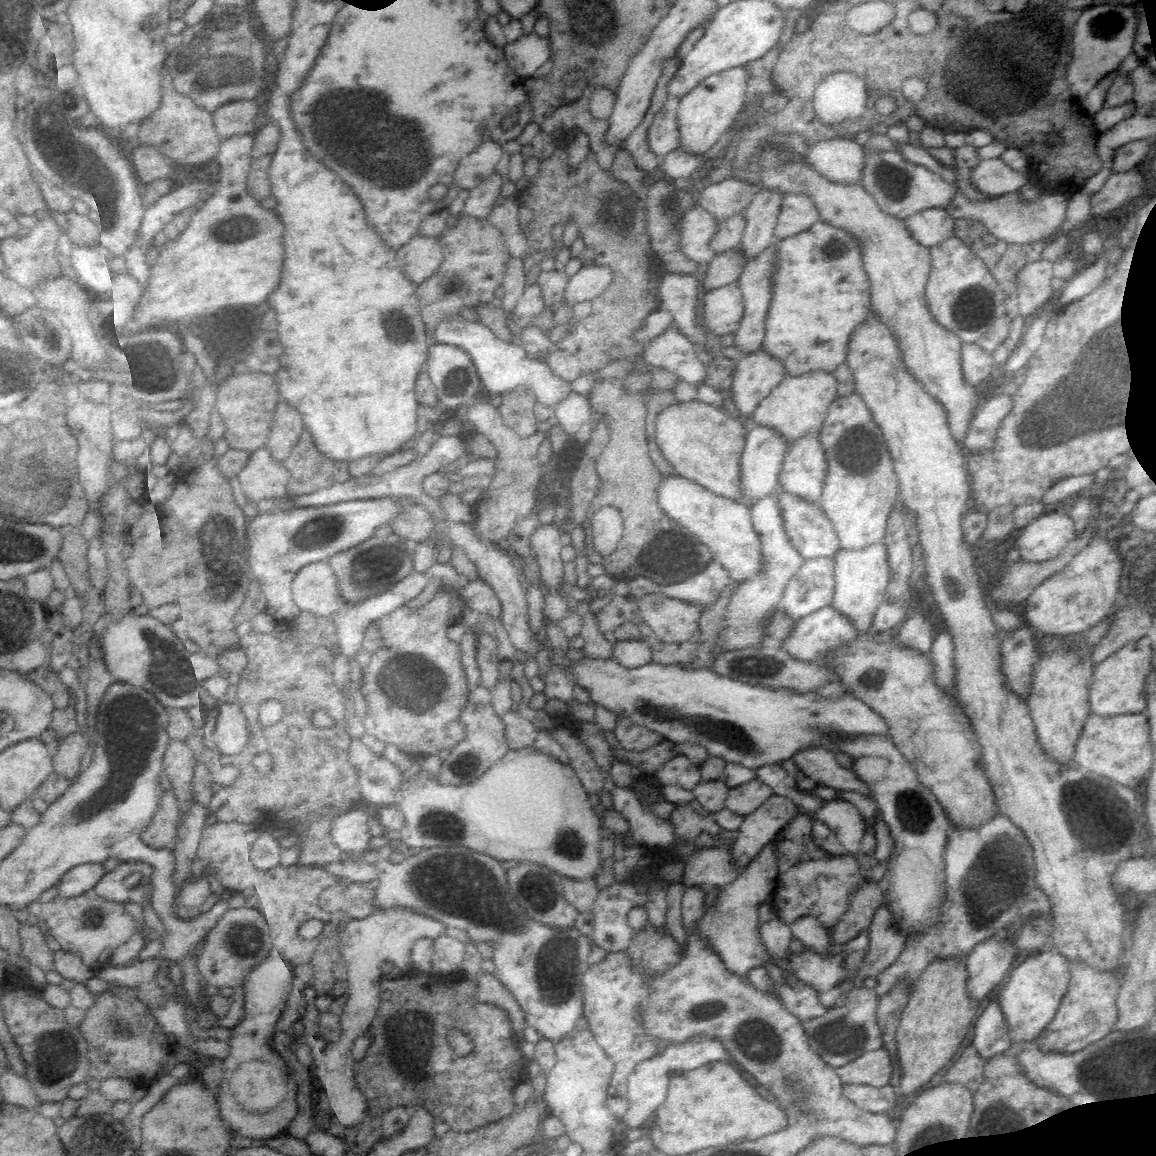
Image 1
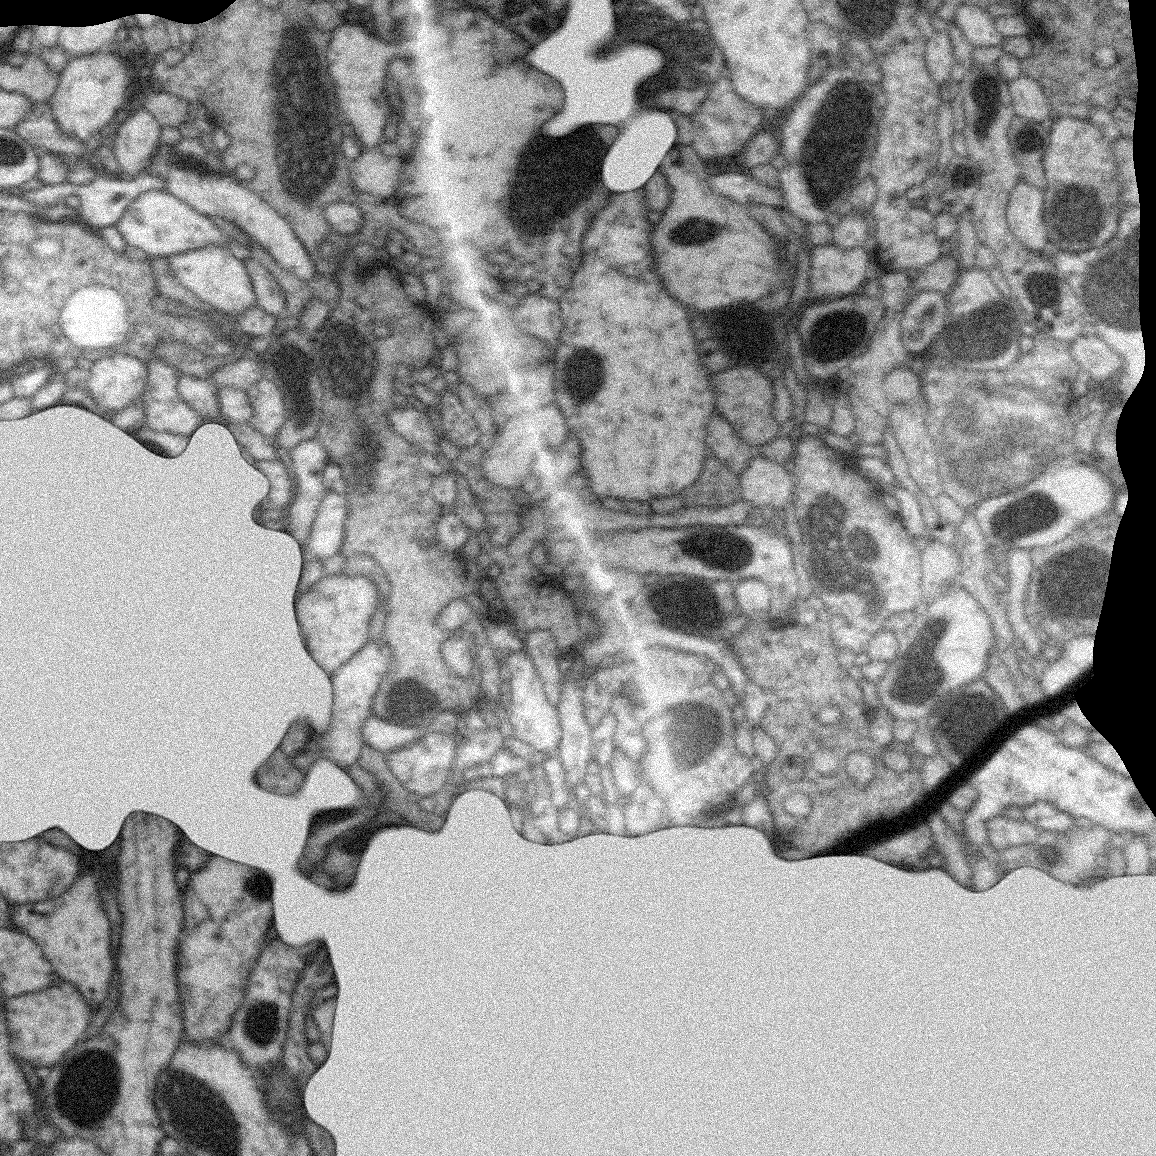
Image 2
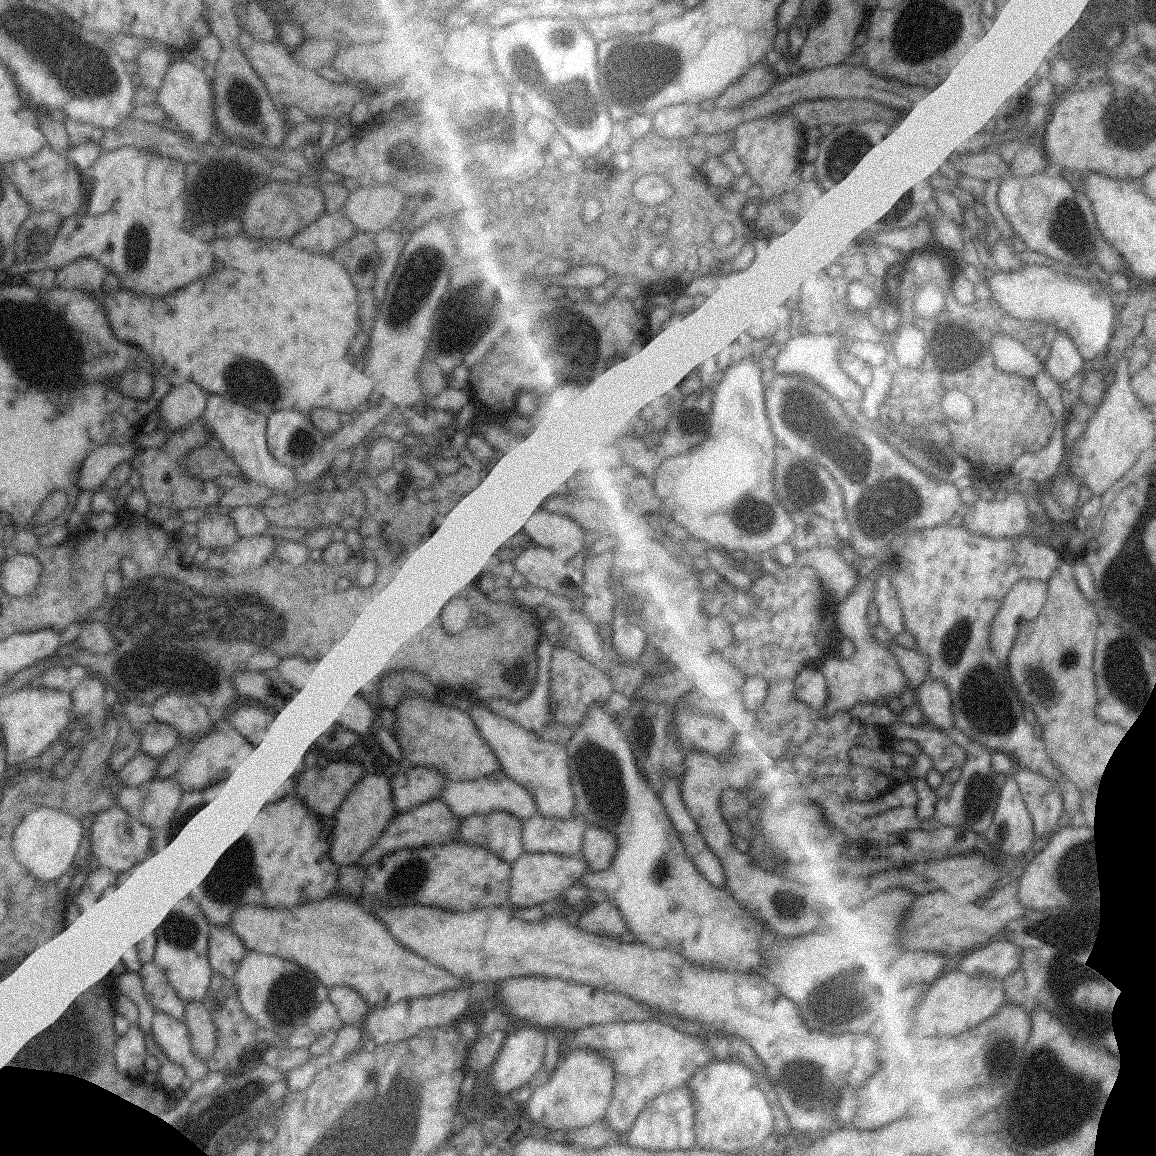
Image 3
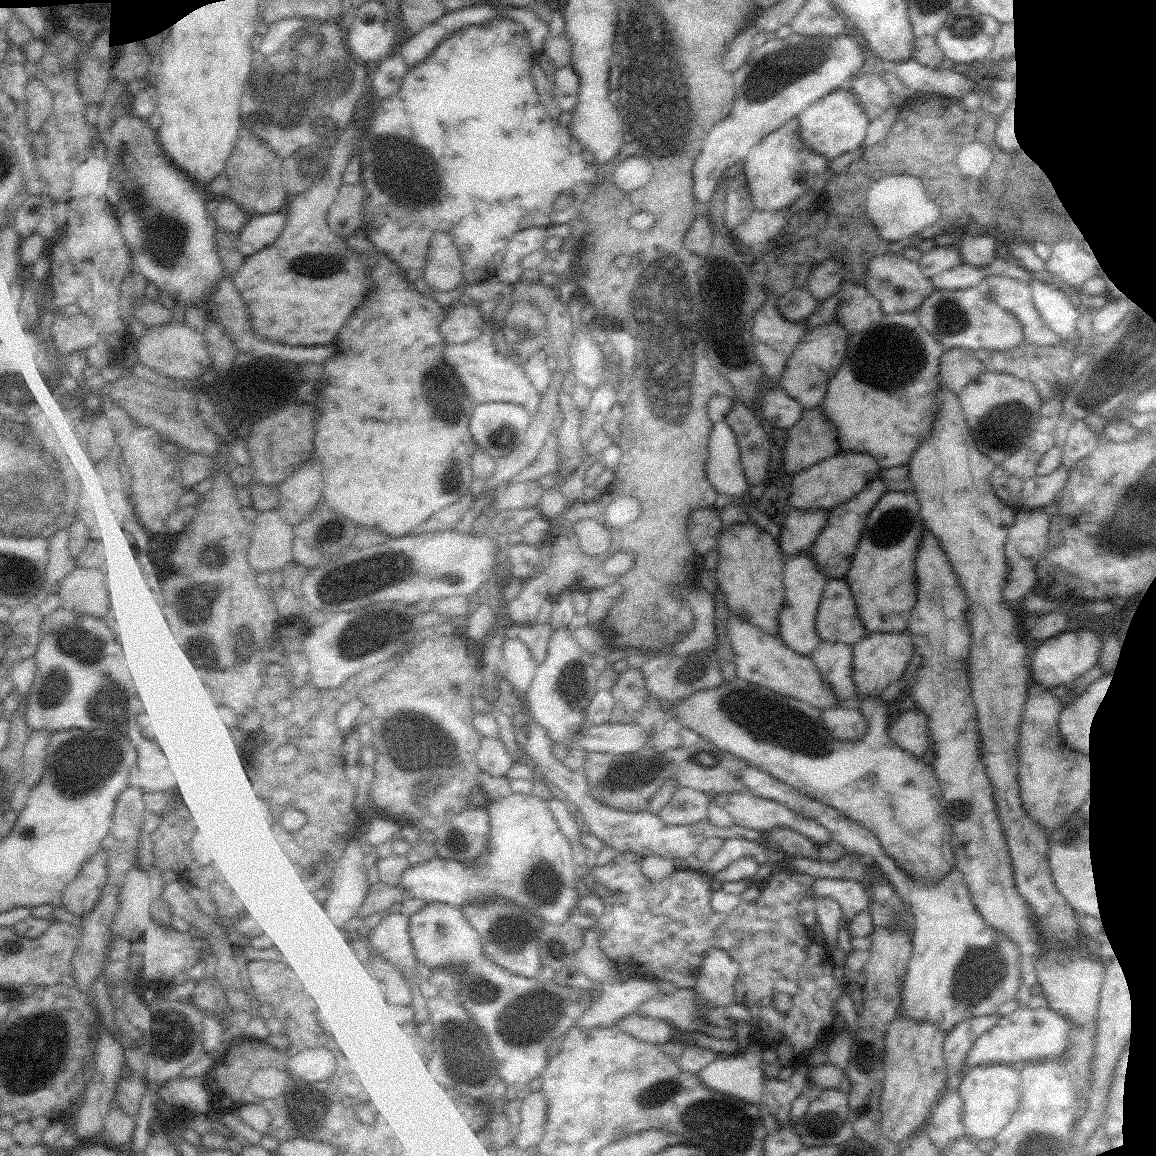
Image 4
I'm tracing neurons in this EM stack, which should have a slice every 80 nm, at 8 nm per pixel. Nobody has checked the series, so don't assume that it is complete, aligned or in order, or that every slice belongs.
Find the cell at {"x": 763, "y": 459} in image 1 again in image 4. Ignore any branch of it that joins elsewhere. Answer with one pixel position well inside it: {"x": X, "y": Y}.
{"x": 799, "y": 530}

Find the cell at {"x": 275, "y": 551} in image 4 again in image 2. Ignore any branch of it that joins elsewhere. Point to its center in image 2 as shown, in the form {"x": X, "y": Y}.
{"x": 767, "y": 485}

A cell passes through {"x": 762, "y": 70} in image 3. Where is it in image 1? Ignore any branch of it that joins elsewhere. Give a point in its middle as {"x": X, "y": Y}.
{"x": 161, "y": 833}

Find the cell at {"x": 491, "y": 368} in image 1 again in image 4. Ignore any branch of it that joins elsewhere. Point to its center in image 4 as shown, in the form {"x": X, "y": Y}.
{"x": 487, "y": 378}

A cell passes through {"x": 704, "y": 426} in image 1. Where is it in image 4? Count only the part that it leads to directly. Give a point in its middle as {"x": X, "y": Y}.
{"x": 750, "y": 565}

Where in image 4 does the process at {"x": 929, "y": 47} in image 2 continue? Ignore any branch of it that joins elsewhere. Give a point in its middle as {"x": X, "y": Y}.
{"x": 39, "y": 103}

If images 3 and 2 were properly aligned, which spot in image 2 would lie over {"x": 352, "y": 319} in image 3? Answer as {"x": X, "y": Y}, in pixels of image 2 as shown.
{"x": 655, "y": 500}

